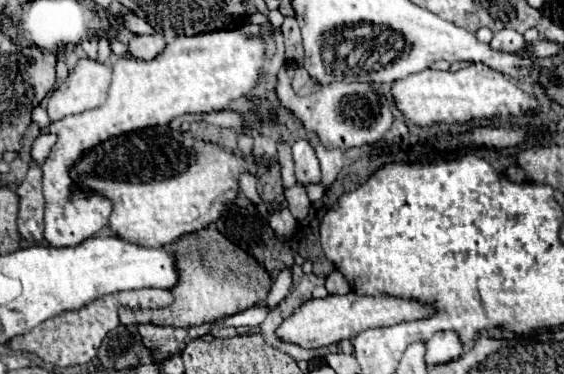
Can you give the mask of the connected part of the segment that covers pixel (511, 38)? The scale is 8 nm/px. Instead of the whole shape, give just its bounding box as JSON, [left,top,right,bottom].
[491,29,525,53]

